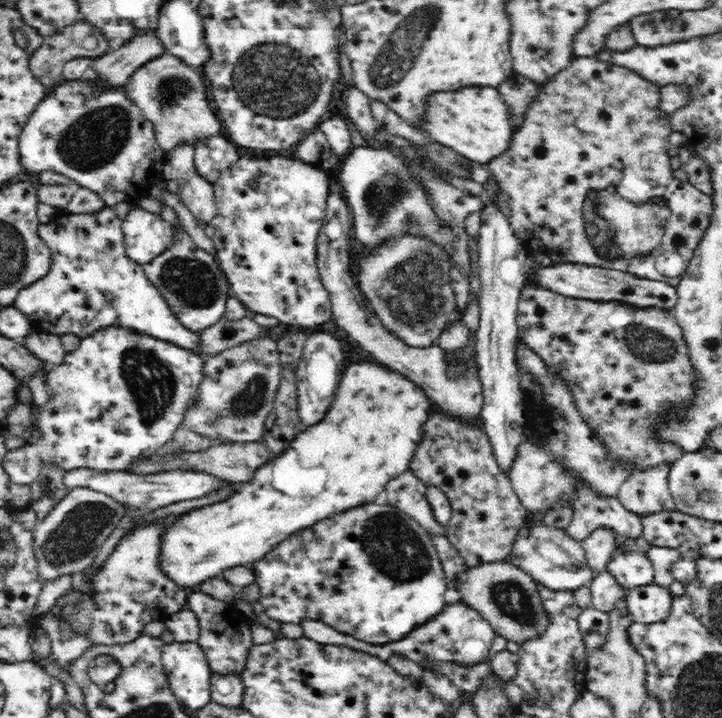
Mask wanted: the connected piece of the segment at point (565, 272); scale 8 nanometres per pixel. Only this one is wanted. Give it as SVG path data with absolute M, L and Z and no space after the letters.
M584 264L549 265L540 272L540 282L531 284L551 287L551 290L572 298L623 303L632 308L672 309L679 300L677 285L663 279L642 278L636 274Z

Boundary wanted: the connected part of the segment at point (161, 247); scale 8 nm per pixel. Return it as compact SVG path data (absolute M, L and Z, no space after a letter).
M132 208L121 222L127 255L138 264L150 262L176 244L176 231L168 220Z

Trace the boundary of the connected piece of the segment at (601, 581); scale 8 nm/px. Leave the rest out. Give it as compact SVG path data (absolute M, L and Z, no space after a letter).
M607 571L598 573L589 587L592 593L591 606L598 610L608 613L614 610L620 602L626 601L627 589Z

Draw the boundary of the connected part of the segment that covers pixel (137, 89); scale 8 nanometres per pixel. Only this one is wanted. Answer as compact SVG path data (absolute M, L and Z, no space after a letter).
M162 53L145 62L134 70L122 90L126 98L138 105L141 113L154 123L156 138L164 150L180 141L194 143L200 137L220 132L218 117L208 105L208 90L200 78L199 68L188 66L179 58Z

